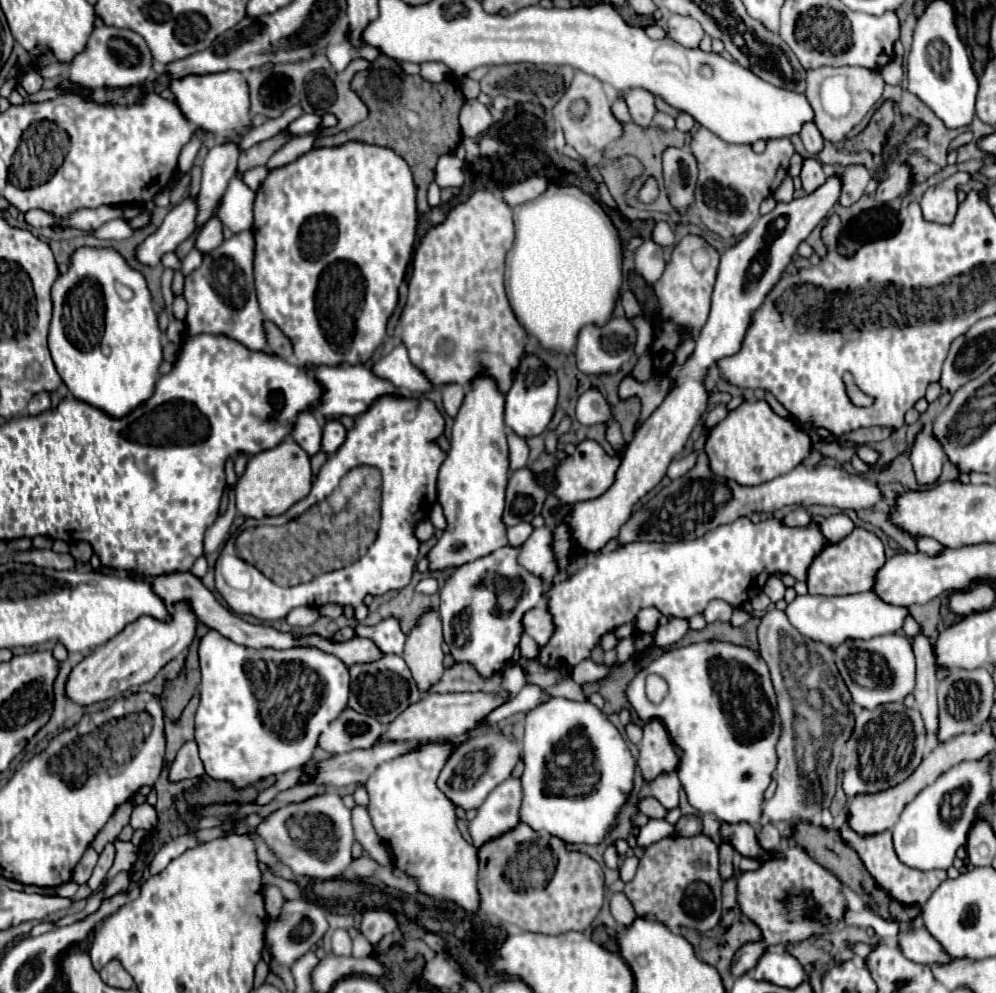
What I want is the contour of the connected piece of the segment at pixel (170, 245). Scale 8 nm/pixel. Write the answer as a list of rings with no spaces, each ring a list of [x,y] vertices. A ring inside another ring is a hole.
[[[185,199],[179,205],[175,205],[167,213],[163,225],[155,233],[147,235],[145,241],[135,247],[137,261],[141,265],[155,267],[167,251],[175,251],[175,247],[181,241],[185,241],[195,233],[197,229],[195,213],[197,213],[197,205],[191,199]]]

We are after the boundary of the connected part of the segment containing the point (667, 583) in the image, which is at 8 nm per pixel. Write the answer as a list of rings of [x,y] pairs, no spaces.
[[[743,517],[687,543],[635,541],[627,543],[627,547],[599,553],[587,563],[581,563],[569,579],[561,579],[547,589],[545,597],[553,615],[555,633],[549,643],[541,647],[539,663],[557,667],[563,659],[575,667],[591,655],[603,633],[629,623],[643,607],[655,607],[667,617],[689,619],[691,615],[703,613],[713,599],[741,607],[763,591],[765,581],[775,571],[805,581],[811,561],[825,545],[827,539],[815,521],[807,527],[787,527],[777,517],[767,517],[759,523]]]

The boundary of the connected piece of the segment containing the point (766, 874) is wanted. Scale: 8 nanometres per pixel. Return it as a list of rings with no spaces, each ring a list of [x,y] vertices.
[[[797,843],[773,851],[771,859],[763,861],[759,869],[743,871],[737,883],[737,903],[741,913],[761,929],[761,939],[745,943],[735,953],[731,965],[735,977],[753,969],[759,955],[763,955],[771,945],[789,945],[809,937],[821,937],[831,929],[831,925],[839,925],[845,915],[841,883],[829,879],[829,871],[813,861]]]

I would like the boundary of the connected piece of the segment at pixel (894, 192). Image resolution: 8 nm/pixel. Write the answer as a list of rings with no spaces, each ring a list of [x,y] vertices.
[[[899,165],[887,179],[883,179],[883,181],[877,185],[873,197],[875,197],[879,203],[887,203],[887,201],[891,201],[891,199],[903,195],[903,193],[907,191],[909,183],[911,183],[909,167],[907,167],[907,165]]]

